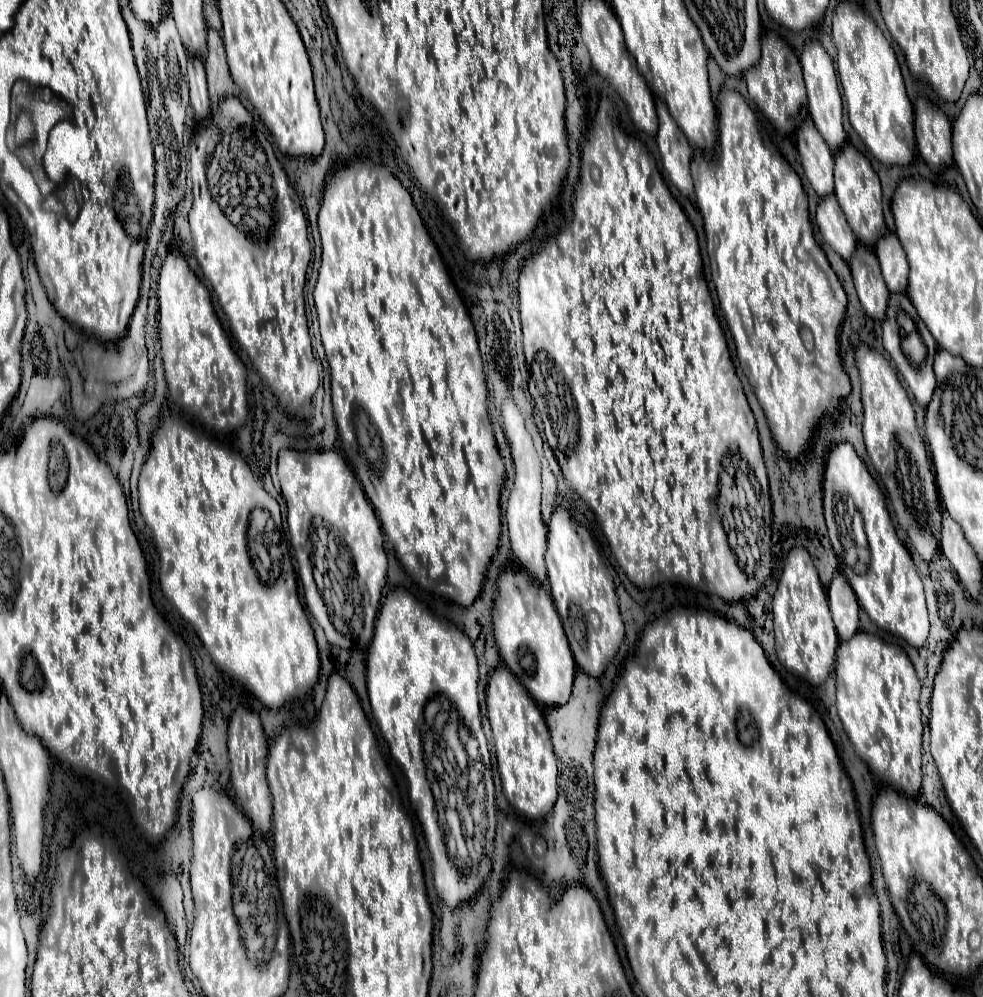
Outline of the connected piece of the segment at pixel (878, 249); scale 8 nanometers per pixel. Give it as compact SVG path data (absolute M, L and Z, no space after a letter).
M887 233L883 239L879 239L879 243L875 245L875 255L879 259L887 289L891 293L905 293L909 263L907 263L905 251L903 251L897 235Z

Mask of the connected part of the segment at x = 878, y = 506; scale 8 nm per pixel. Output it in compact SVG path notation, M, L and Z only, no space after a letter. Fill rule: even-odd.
M849 443L835 445L827 457L827 467L825 467L825 521L829 525L829 537L833 537L833 527L835 515L833 515L833 505L839 495L847 495L855 501L857 511L861 513L865 521L865 535L869 541L869 553L871 553L871 563L869 571L865 575L847 575L859 605L865 609L869 619L893 633L905 639L911 647L923 647L927 635L929 635L929 619L927 619L927 607L925 607L925 595L923 595L923 583L917 575L917 569L911 561L909 551L905 545L897 539L887 505L885 505L885 495L881 493L877 481L867 473L863 461L857 457L855 449Z

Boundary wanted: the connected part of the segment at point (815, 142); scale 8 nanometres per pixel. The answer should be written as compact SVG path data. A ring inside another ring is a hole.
M811 117L805 119L803 127L797 133L797 149L805 169L805 177L819 197L833 193L833 153L827 147L825 139L819 135Z

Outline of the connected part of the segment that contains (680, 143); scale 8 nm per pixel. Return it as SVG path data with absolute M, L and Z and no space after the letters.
M665 103L657 105L657 117L659 117L657 145L659 145L663 169L669 173L671 183L685 197L689 197L689 201L693 201L695 193L693 193L693 181L691 181L691 173L689 173L689 163L691 163L693 151L691 151L683 131L679 131L677 123L671 119Z

